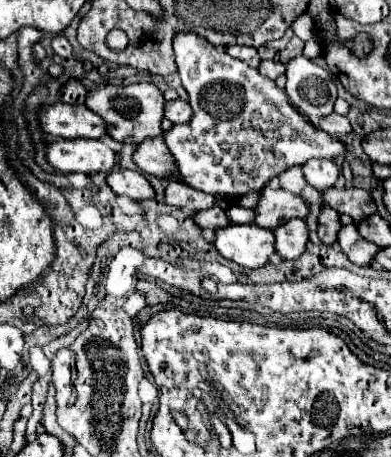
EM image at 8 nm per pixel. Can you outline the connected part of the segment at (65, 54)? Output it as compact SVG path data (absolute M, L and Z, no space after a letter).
M58 35L58 37L54 37L54 41L52 41L52 47L54 47L54 53L56 53L56 55L60 55L62 59L68 59L68 57L72 57L72 55L74 55L74 51L72 51L72 45L68 43L68 39L66 39L64 35Z

